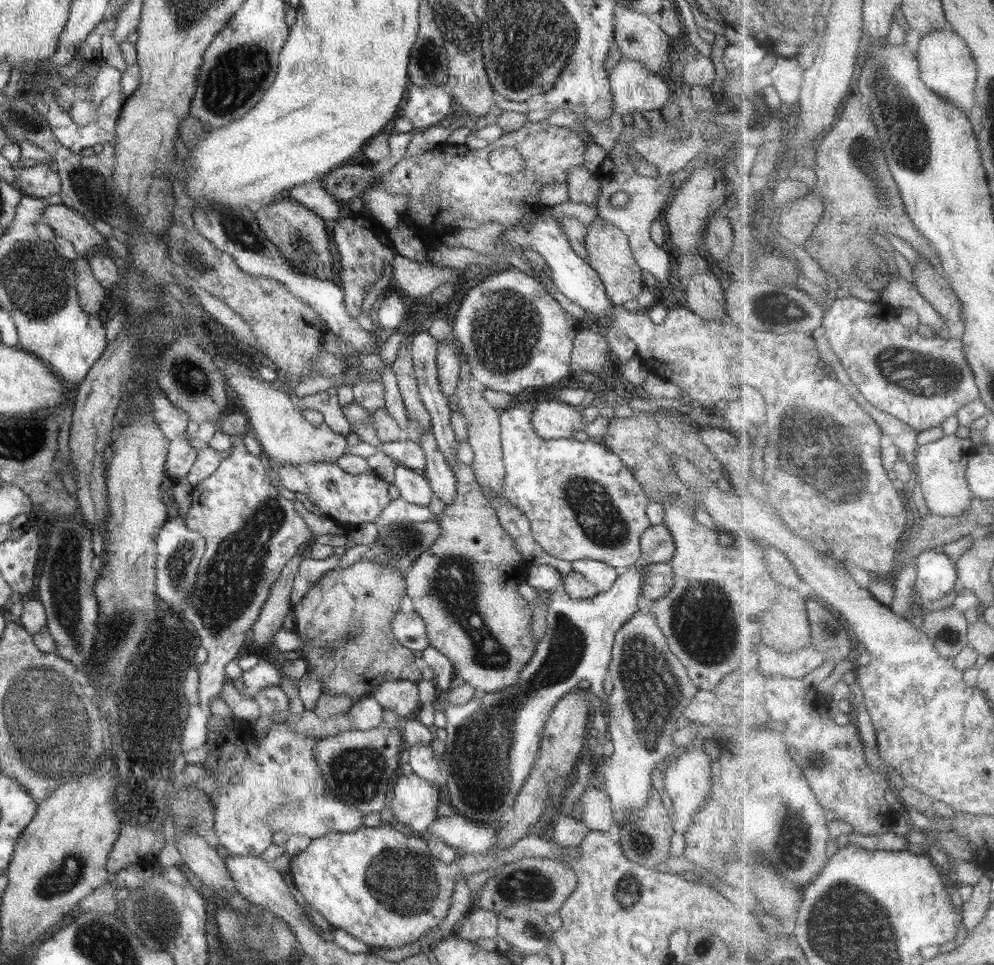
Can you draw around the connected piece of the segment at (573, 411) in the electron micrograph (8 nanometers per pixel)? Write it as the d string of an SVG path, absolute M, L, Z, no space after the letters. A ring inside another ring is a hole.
M556 399L536 403L536 407L532 409L532 426L538 432L538 436L542 436L544 440L570 439L574 432L582 431L586 424L582 416L582 408L570 406Z

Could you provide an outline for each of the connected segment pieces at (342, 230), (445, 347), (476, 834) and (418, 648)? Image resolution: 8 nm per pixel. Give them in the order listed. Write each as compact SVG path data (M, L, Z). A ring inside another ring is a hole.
M345 213L338 218L332 228L334 242L340 255L340 282L345 295L344 305L348 309L348 315L358 320L360 307L368 292L367 286L374 285L383 275L384 264L394 261L395 250L389 232L383 225L371 216L348 217Z
M440 340L437 350L437 368L440 388L446 398L450 398L456 392L456 385L460 375L464 374L463 366L466 367L465 360L460 360L458 350L454 348L452 340Z
M458 812L438 817L424 835L438 836L459 853L486 854L496 845L496 827L482 827Z
M412 611L409 613L396 613L390 620L390 629L394 638L402 646L406 646L412 651L421 652L425 648L431 647L429 644L426 626L420 618L420 614Z

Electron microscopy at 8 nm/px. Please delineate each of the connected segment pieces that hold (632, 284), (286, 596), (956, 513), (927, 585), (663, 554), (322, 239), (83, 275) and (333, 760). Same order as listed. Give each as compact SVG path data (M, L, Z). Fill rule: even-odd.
M599 216L587 227L584 248L588 253L587 263L599 274L611 304L616 307L629 301L636 301L638 294L645 288L641 268L636 262L629 238L613 224Z
M304 546L297 556L294 556L282 570L278 580L272 585L266 602L260 609L256 623L251 627L254 633L250 648L265 647L273 642L274 636L283 628L284 618L288 610L293 608L290 600L292 581L296 577L298 566L303 558L308 555Z
M944 437L922 445L918 450L917 458L918 480L931 513L952 518L968 515L975 496L968 496L969 482L962 482L960 486L960 478L954 478L952 454L944 454Z
M927 548L916 562L919 577L916 588L919 606L923 600L940 600L946 598L960 583L957 560L948 554L939 552L938 548Z
M651 525L640 540L641 556L638 566L652 565L653 563L668 563L676 553L673 536L663 525Z
M281 198L259 207L254 216L264 234L288 258L294 272L334 280L334 266L332 266L334 258L330 252L330 238L321 216L290 198Z
M78 255L74 261L76 272L75 290L82 310L97 315L105 301L106 290L92 274L89 256Z
M402 721L394 728L381 724L365 731L346 730L336 736L327 736L316 741L316 764L328 792L357 808L361 813L380 813L386 807L386 799L394 780L400 775L402 762Z

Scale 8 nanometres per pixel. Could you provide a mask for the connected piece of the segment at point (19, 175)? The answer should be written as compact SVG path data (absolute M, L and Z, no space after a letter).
M23 162L16 166L12 184L23 196L51 198L60 193L61 178L53 167L46 164Z

